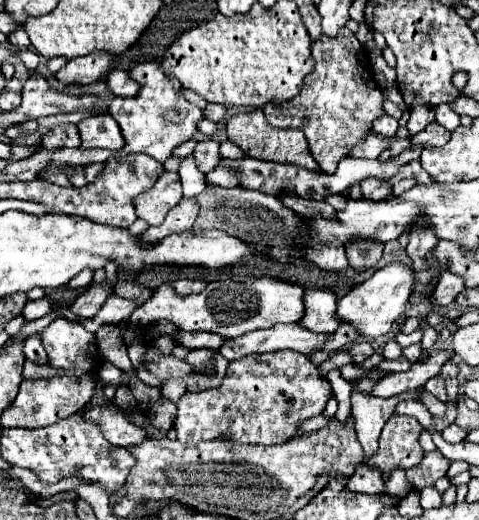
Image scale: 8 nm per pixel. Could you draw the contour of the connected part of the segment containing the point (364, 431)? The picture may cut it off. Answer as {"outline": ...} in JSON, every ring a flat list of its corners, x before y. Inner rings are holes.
{"outline":[[358,386,352,388,352,418,358,432,358,442,364,448,364,458,370,458,378,450,378,436,392,416,394,406,400,401,420,401,423,388,410,389,397,398,374,398,364,394]]}

